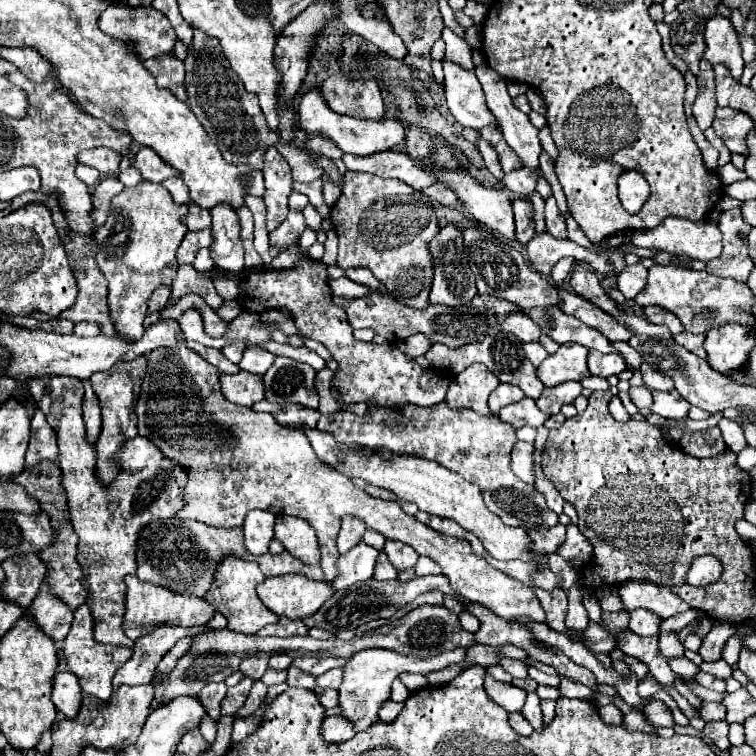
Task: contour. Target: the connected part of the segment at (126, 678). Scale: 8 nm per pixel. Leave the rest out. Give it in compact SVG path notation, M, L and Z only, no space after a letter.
M154 626L152 632L144 634L134 642L132 658L116 672L114 686L120 684L150 684L158 662L164 654L184 636L196 636L208 630L208 626Z

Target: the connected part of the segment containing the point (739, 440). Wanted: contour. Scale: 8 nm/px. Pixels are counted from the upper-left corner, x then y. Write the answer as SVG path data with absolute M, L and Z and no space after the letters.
M723 417L720 420L718 427L720 428L724 441L730 450L739 453L745 448L747 442L743 430L736 422L732 422Z

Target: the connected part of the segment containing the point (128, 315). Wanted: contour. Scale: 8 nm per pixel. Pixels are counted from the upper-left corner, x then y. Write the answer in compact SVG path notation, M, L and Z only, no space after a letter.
M142 180L138 186L134 188L124 188L118 196L112 198L112 208L108 212L108 222L104 226L100 226L100 230L96 230L96 264L102 270L102 274L108 280L108 304L110 304L110 314L116 326L116 334L120 334L122 338L128 340L140 340L144 334L144 318L146 318L146 302L150 298L150 294L158 288L158 286L172 286L174 278L176 278L176 270L178 270L178 262L176 262L176 250L186 234L186 226L182 224L180 218L184 218L188 214L188 204L180 206L172 202L172 196L168 194L168 190L162 184L156 182L148 182Z

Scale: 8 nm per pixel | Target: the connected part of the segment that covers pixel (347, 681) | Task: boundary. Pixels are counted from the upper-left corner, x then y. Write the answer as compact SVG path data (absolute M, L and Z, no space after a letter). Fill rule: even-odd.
M384 648L360 650L350 658L348 666L344 666L344 680L342 680L342 686L338 688L338 706L342 710L340 716L350 720L358 732L366 730L368 726L372 726L372 722L378 722L378 710L384 704L384 700L390 698L390 686L396 676L400 676L402 672L418 672L426 676L430 672L444 670L452 664L460 664L464 662L464 658L466 658L466 648L456 648L424 660L394 652L394 650L384 650ZM388 662L392 662L392 666Z

